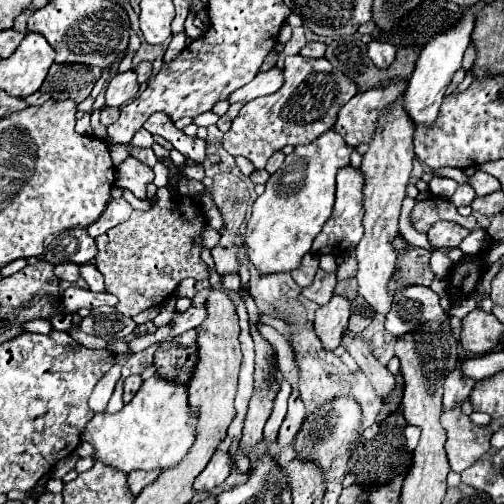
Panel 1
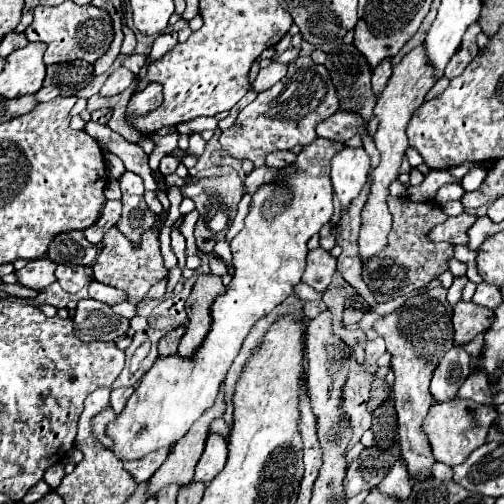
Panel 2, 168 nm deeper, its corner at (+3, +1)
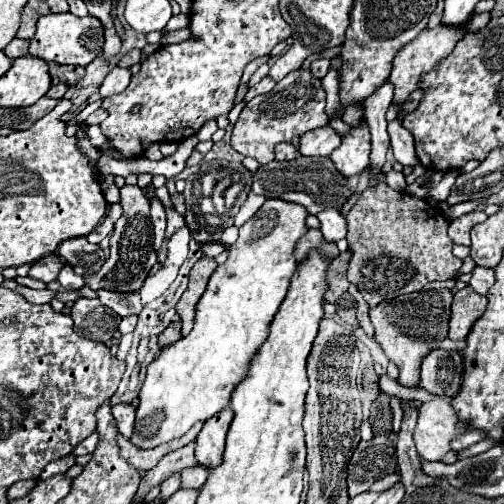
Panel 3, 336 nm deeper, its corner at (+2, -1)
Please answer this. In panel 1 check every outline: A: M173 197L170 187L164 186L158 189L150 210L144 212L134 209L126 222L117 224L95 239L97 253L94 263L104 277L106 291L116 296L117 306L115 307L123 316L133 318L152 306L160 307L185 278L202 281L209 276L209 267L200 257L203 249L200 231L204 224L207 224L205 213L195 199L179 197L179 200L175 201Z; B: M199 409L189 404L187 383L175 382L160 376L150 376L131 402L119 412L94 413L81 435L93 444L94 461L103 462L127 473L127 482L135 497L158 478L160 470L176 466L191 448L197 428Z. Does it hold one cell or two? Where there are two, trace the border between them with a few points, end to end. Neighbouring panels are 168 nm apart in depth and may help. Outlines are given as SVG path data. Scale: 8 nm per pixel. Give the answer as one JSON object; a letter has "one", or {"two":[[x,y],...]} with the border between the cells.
{"A":"one","B":{"two":[[159,470],[157,468],[148,470],[132,469],[127,473]]}}

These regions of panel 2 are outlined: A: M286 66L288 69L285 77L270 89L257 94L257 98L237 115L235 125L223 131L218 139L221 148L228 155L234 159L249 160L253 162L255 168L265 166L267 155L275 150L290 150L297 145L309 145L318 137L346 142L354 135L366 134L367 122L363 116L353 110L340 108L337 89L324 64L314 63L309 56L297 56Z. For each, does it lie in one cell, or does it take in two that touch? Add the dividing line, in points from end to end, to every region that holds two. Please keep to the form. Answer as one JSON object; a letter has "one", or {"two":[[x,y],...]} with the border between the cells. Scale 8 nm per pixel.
{"A":{"two":[[339,107],[315,128],[318,136]]}}

